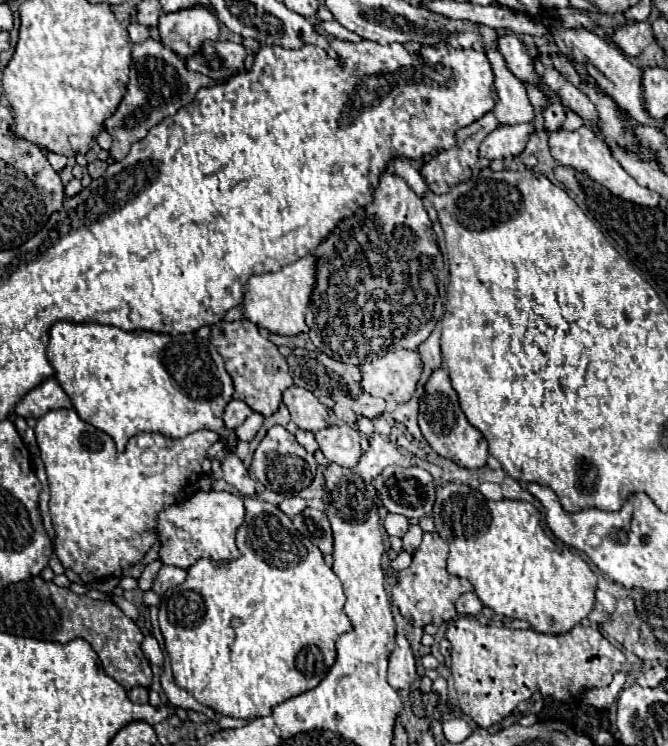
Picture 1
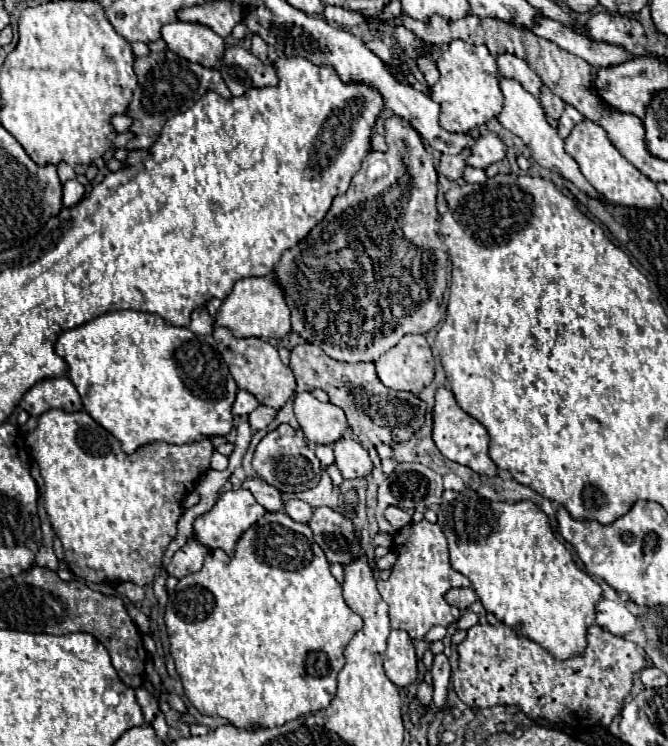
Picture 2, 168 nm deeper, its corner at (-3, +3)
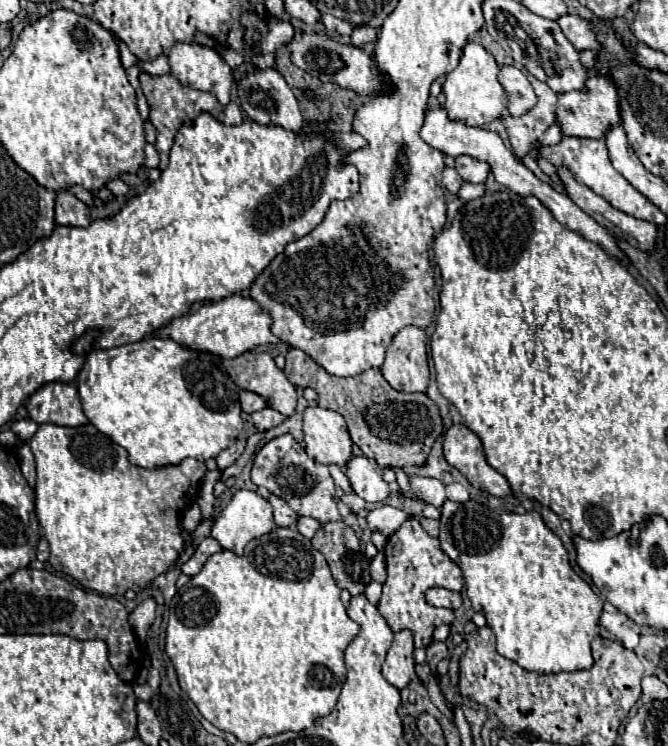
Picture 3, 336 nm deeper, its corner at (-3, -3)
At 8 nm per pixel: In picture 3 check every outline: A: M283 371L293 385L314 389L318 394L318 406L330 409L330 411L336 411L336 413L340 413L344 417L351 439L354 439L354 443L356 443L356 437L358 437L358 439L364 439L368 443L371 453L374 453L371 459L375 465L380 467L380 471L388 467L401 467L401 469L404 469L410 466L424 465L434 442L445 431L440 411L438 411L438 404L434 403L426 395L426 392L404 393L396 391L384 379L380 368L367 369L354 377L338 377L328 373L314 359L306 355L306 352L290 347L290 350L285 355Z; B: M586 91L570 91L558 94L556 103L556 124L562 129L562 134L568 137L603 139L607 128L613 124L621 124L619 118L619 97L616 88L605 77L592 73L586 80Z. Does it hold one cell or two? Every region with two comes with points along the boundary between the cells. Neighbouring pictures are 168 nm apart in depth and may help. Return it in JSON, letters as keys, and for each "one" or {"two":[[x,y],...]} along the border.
{"A":"one","B":"one"}

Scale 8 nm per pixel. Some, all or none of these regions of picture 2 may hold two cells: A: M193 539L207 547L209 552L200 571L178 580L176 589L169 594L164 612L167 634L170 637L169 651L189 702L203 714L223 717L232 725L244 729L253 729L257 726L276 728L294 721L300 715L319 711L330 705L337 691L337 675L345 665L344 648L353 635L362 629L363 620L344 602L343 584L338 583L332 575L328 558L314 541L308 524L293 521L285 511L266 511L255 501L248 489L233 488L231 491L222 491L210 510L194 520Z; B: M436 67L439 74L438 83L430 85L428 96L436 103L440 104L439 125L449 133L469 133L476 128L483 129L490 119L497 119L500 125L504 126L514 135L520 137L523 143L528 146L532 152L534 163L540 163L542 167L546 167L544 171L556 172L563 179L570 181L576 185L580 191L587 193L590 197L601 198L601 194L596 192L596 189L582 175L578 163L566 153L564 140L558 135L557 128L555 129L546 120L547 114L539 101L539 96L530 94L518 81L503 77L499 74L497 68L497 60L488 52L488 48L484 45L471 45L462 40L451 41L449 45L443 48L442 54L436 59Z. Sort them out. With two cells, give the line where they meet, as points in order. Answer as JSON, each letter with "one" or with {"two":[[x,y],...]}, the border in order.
{"A":{"two":[[266,512],[237,539],[232,556],[220,548],[209,550]]},"B":{"two":[[499,74],[498,85],[504,99],[503,106],[495,118]]}}

